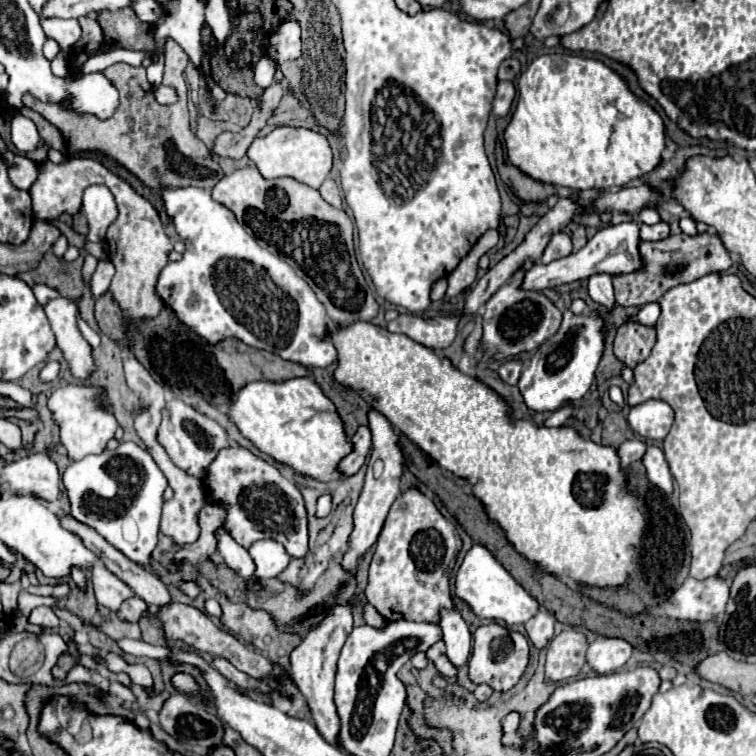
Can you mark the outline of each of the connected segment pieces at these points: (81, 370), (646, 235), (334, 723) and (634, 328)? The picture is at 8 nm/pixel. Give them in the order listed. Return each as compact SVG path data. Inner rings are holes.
M54 298L46 302L44 312L56 334L58 348L64 352L64 358L72 368L72 374L78 380L84 380L94 370L94 358L90 344L84 340L76 326L76 308L78 300Z
M658 222L658 224L640 224L640 238L642 240L664 240L670 236L670 226L666 222Z
M336 604L330 614L308 632L308 636L300 642L300 646L290 654L290 668L292 668L292 680L302 692L302 696L308 702L312 720L322 734L322 738L330 744L336 744L340 722L334 706L334 674L336 674L336 662L340 656L340 650L352 632L352 610L350 604Z
M624 324L618 328L614 338L614 354L624 366L636 368L650 356L654 340L654 328L646 328L640 324Z

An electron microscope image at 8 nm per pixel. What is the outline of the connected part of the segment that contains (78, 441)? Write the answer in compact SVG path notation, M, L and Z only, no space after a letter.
M74 382L60 386L48 398L48 410L56 426L60 428L60 442L68 452L70 460L82 460L88 454L100 454L106 448L106 442L114 436L118 422L114 414L102 404L104 386L90 386L86 382Z

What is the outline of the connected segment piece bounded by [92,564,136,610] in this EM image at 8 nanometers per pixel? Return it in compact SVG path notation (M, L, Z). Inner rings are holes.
M96 564L92 580L94 580L94 592L98 604L108 606L110 610L118 610L124 600L136 596L120 578L116 578L110 570L106 570L100 564Z

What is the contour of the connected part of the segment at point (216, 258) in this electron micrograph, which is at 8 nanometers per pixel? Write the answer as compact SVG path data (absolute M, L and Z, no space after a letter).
M162 186L162 202L166 214L170 216L178 236L186 242L186 252L180 262L168 264L158 278L158 296L168 304L182 324L200 334L206 342L220 342L224 338L238 338L248 346L264 348L268 352L278 354L284 360L298 362L302 366L318 366L324 368L336 362L334 344L320 338L326 334L328 318L322 302L316 298L312 288L296 276L296 272L276 254L264 250L246 230L238 224L236 216L212 200L212 194L202 188L184 186L170 188Z

